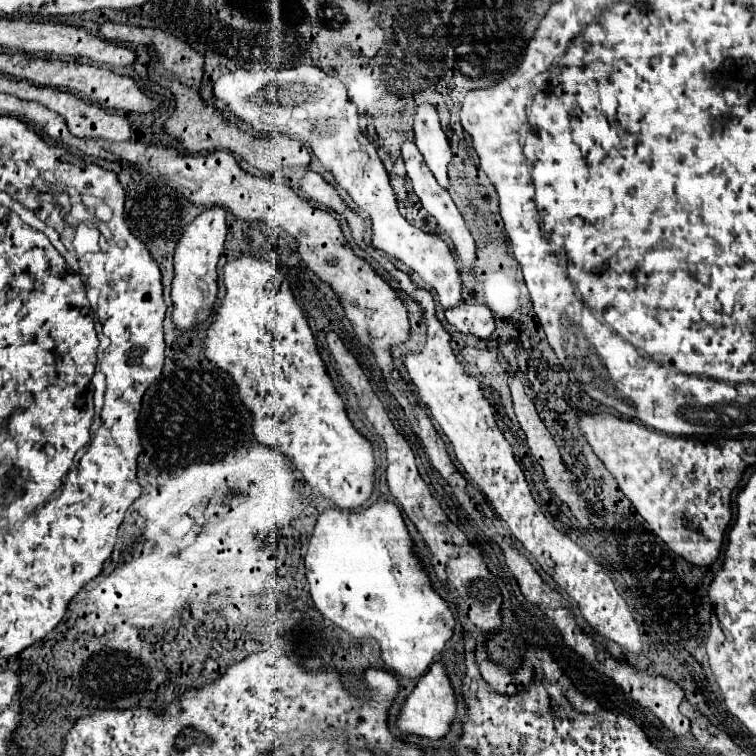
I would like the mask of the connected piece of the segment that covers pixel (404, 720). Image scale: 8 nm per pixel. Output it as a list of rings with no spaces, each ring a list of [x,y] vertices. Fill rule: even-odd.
[[[433,664],[429,668],[429,672],[417,682],[415,690],[403,702],[403,706],[397,714],[397,730],[401,734],[415,734],[415,736],[425,736],[425,738],[437,740],[437,738],[443,738],[447,734],[453,716],[455,716],[453,688],[449,684],[445,668],[441,664]]]

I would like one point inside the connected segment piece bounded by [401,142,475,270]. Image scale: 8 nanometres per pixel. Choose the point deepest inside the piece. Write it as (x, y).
(435, 200)

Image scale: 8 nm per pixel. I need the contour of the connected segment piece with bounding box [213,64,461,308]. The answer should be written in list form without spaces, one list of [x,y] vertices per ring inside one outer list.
[[[309,64],[293,68],[267,68],[261,72],[237,70],[221,76],[213,84],[213,96],[215,100],[225,102],[229,114],[249,124],[259,134],[271,134],[273,130],[287,136],[297,134],[297,138],[303,140],[317,156],[323,168],[333,174],[335,186],[343,188],[355,202],[357,210],[369,218],[369,244],[417,272],[421,280],[431,286],[443,308],[459,304],[461,280],[449,246],[439,236],[411,226],[399,214],[387,170],[377,156],[375,146],[371,146],[371,142],[361,134],[357,108],[349,102],[347,90],[337,78],[327,76],[317,66]]]

